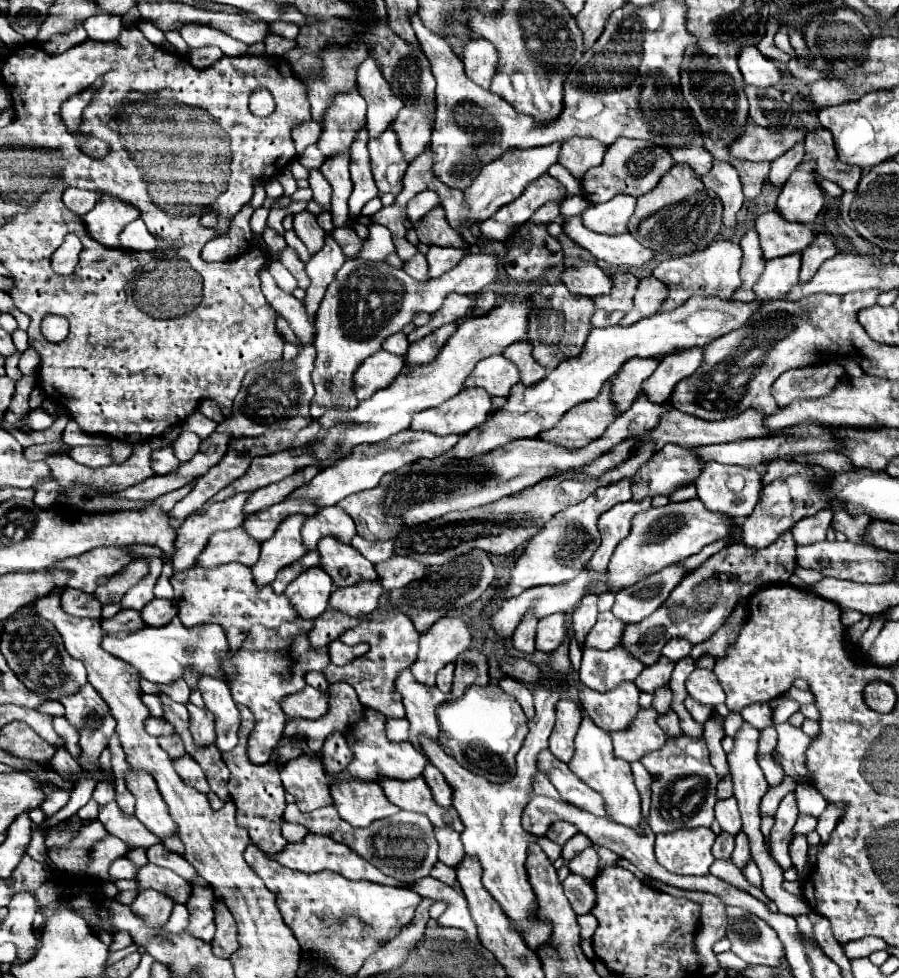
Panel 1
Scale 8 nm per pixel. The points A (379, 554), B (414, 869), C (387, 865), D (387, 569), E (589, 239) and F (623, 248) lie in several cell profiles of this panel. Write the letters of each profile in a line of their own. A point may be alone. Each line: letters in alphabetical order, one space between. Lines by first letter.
A
B C
D
E F

